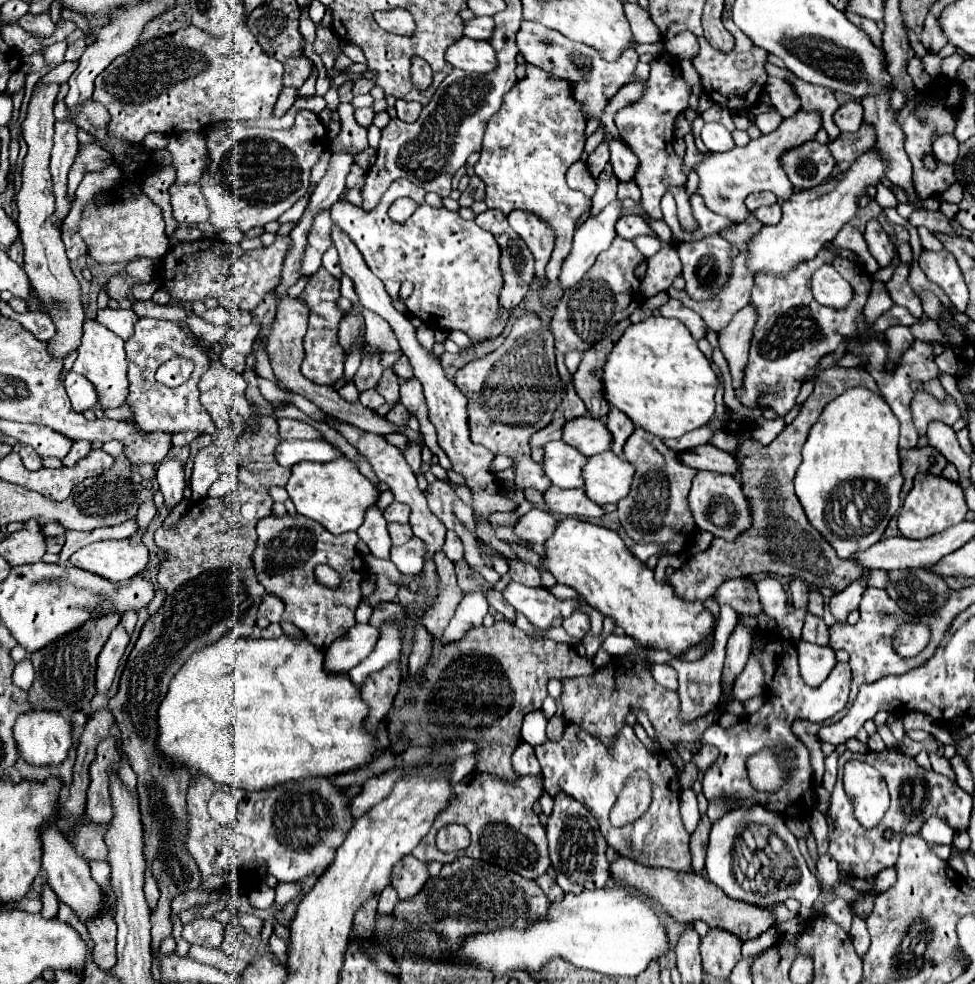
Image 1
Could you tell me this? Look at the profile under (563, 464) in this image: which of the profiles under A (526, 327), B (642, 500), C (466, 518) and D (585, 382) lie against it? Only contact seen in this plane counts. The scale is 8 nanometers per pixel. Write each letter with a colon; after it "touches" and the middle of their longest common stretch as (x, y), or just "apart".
A: touches (546, 475)
B: apart
C: apart
D: apart

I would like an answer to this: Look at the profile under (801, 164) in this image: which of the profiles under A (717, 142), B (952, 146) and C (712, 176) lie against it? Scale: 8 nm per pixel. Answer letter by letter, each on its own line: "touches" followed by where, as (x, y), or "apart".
A: apart
B: apart
C: touches (783, 168)

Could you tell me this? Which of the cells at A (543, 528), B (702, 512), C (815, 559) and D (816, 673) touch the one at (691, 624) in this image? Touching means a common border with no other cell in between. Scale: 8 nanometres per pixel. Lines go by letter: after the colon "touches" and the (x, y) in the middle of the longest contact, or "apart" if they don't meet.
A: touches (549, 538)
B: apart
C: touches (680, 595)
D: apart

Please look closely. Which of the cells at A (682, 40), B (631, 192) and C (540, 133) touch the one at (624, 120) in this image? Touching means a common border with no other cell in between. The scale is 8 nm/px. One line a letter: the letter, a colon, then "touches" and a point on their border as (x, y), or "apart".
A: touches (672, 56)
B: touches (640, 190)
C: apart

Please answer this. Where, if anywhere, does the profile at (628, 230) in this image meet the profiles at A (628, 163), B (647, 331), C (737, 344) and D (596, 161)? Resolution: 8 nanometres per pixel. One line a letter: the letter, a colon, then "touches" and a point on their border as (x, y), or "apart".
A: apart
B: apart
C: apart
D: apart

